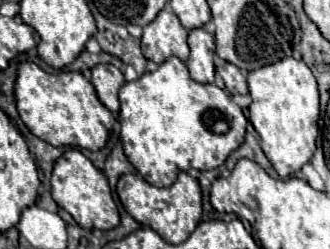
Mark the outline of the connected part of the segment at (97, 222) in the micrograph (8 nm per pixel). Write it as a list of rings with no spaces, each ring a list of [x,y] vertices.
[[[66,150],[56,160],[52,170],[52,198],[86,230],[112,230],[120,224],[118,208],[114,204],[108,178],[100,170],[96,170],[94,164],[80,150]]]

